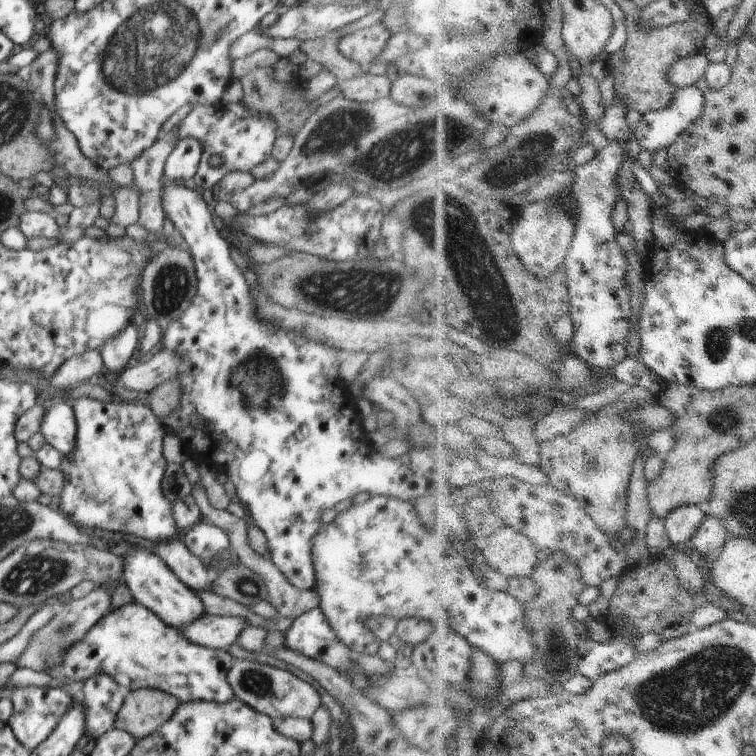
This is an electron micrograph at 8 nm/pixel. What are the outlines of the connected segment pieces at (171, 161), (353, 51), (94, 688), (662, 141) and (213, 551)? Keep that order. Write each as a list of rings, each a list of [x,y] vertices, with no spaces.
[[[182,138],[166,159],[164,178],[174,180],[174,182],[185,183],[187,180],[191,182],[196,174],[201,156],[202,142],[200,140]]]
[[[378,22],[340,38],[338,50],[346,58],[358,62],[361,66],[369,66],[379,59],[379,54],[384,50],[390,36],[386,26]]]
[[[95,674],[84,682],[82,692],[81,701],[86,706],[84,734],[96,740],[114,728],[125,691],[108,674]]]
[[[698,85],[678,90],[674,104],[643,115],[636,134],[650,152],[669,149],[705,113],[706,93]]]
[[[207,519],[200,520],[185,535],[185,545],[194,556],[204,562],[216,557],[224,550],[230,550],[228,534]]]

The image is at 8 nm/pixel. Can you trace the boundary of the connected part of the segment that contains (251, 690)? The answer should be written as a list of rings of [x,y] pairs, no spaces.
[[[233,659],[233,665],[227,675],[235,698],[251,706],[256,712],[270,716],[272,720],[289,715],[294,718],[311,719],[321,704],[318,691],[310,683],[287,670],[258,661]]]

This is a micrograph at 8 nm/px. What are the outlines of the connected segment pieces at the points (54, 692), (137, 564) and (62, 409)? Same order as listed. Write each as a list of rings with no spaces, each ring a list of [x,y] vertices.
[[[28,686],[28,688],[14,688],[10,690],[13,712],[8,726],[12,729],[14,736],[18,739],[24,748],[33,751],[36,746],[43,743],[58,722],[62,720],[62,716],[70,710],[70,704],[74,702],[74,695],[71,695],[58,687],[40,688],[40,686]]]
[[[132,546],[126,552],[124,561],[123,580],[128,585],[135,601],[150,608],[160,620],[168,626],[182,628],[194,620],[200,620],[204,614],[204,604],[194,590],[189,590],[184,582],[180,582],[176,575],[160,560],[152,550]]]
[[[66,399],[46,408],[42,416],[39,433],[47,443],[52,444],[63,458],[70,458],[76,446],[76,416],[74,408]]]

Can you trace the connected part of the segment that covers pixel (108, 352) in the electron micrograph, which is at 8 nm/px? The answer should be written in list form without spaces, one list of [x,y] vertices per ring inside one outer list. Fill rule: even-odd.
[[[130,323],[124,330],[120,330],[112,340],[108,338],[98,349],[103,360],[103,366],[110,372],[121,373],[126,369],[138,342],[140,342],[138,327],[134,323]]]

